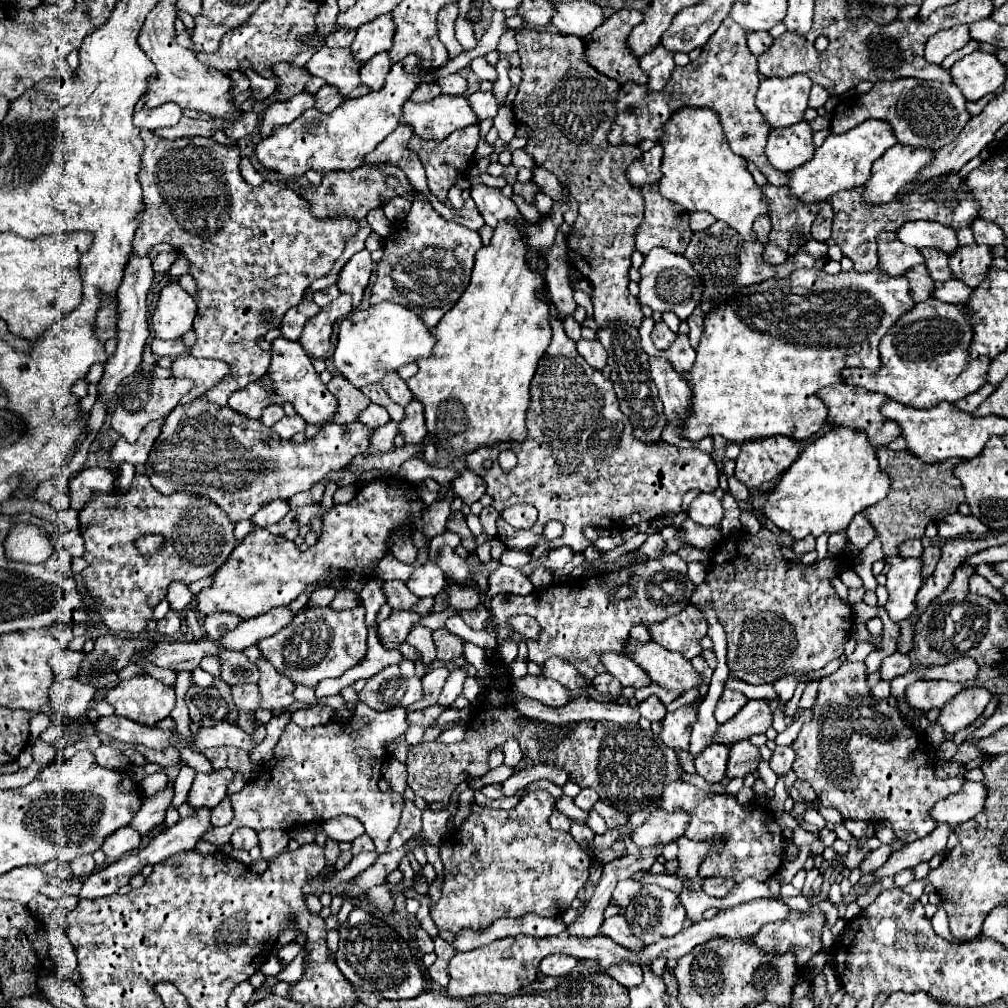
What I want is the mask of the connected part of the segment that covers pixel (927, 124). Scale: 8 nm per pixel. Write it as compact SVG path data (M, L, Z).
M903 77L893 81L879 81L865 95L843 99L831 115L831 131L845 133L867 119L883 119L893 127L899 143L939 149L959 135L969 117L971 115L965 111L965 97L959 87L951 83L929 83L913 77Z

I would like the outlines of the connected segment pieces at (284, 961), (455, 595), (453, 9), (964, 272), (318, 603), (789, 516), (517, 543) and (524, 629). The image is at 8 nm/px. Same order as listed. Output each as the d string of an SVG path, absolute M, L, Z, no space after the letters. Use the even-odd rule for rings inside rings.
M287 945L287 947L283 947L281 951L279 951L279 963L281 965L289 965L295 957L297 957L297 953L299 953L301 949L299 949L299 945Z
M449 583L449 599L447 599L447 607L453 609L475 609L481 603L481 593L473 587L457 587L453 583Z
M459 1L445 5L445 7L437 13L439 39L441 39L443 45L447 47L451 59L463 51L463 47L461 47L461 45L457 43L457 39L455 39L455 19L457 19L457 15L459 15Z
M967 245L959 247L951 255L951 271L969 287L979 287L991 271L991 247L987 245Z
M333 587L333 589L317 589L317 591L313 591L313 593L309 595L307 605L309 605L309 607L327 607L327 605L331 603L331 599L335 597L335 593L337 593L335 587Z
M835 427L805 447L799 459L781 475L763 515L795 539L821 533L837 533L849 525L855 513L885 499L891 491L891 477L881 471L875 447L859 429Z
M551 305L551 327L553 327L551 345L547 347L543 359L539 361L539 367L537 367L535 377L533 377L533 381L531 381L531 405L529 405L529 411L527 411L527 437L525 437L525 441L523 441L523 443L505 443L503 447L501 447L501 445L481 447L481 449L477 449L477 451L471 451L471 453L467 455L467 459L465 459L465 461L467 461L467 467L485 479L485 483L487 483L487 493L493 497L493 507L495 507L497 513L503 513L503 509L507 509L507 507L511 507L511 505L515 505L515 503L529 503L529 505L535 505L535 507L539 509L539 519L537 519L537 523L535 523L531 529L527 529L527 531L515 529L515 527L507 525L501 517L497 519L497 537L501 539L501 543L505 543L505 547L509 547L509 549L531 549L531 547L535 547L535 549L527 551L527 553L531 555L531 561L537 561L539 557L545 557L545 555L549 553L549 549L563 547L563 545L573 547L573 551L577 551L577 553L583 551L583 549L585 549L583 527L587 527L587 525L599 527L599 529L619 529L619 531L623 531L623 529L635 527L635 525L639 525L639 523L643 523L643 521L651 521L651 519L663 517L663 515L667 515L667 513L681 513L683 495L685 495L689 489L693 489L693 487L695 487L695 489L701 489L701 491L715 491L715 487L719 485L719 469L717 469L717 465L715 465L715 461L713 461L713 457L711 457L709 453L705 453L705 451L701 451L701 449L679 449L679 447L673 447L673 445L669 445L669 443L665 443L665 441L657 441L657 443L651 443L651 445L639 441L639 439L633 435L633 427L631 427L629 419L625 419L625 415L623 415L621 409L619 409L617 395L615 395L615 389L613 389L613 381L611 381L611 379L603 379L601 371L589 367L589 365L585 363L585 359L581 359L581 355L577 355L575 343L565 335L563 323L555 317L555 307L553 307L553 305ZM503 449L511 449L511 451L515 451L515 455L517 455L517 467L515 467L513 471L509 471L509 473L505 473L505 471L499 467L499 463L497 463L497 455L499 455L499 451L503 451ZM485 459L491 459L491 461L493 461L493 467L491 467L491 469L485 469L485 467L483 467L483 461L485 461ZM549 519L559 519L559 521L563 523L563 527L565 527L563 537L557 539L557 541L553 541L553 543L541 541L543 525L545 525Z
M513 615L509 619L509 627L513 629L513 633L519 633L523 639L539 639L541 637L541 627L537 623L537 619L533 619L531 615Z

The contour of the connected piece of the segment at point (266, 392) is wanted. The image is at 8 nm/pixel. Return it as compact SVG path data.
M265 373L257 381L249 383L245 389L235 391L229 397L227 405L233 407L237 413L243 413L243 415L247 415L251 419L259 419L263 409L267 405L271 405L271 397L273 397L273 381Z

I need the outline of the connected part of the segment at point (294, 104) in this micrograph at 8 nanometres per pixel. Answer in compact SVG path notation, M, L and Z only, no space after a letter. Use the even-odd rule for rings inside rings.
M303 91L301 95L295 95L293 99L289 101L277 101L273 103L267 111L265 111L265 117L261 121L261 135L267 137L271 135L271 131L279 125L287 125L291 121L295 121L303 111L315 107L317 103L317 97L313 93L307 93Z

